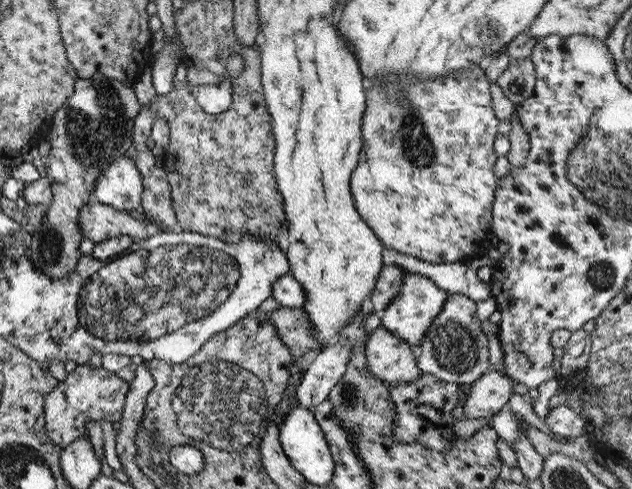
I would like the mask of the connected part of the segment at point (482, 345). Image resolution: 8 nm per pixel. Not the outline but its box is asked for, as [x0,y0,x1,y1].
[416,292,491,389]

